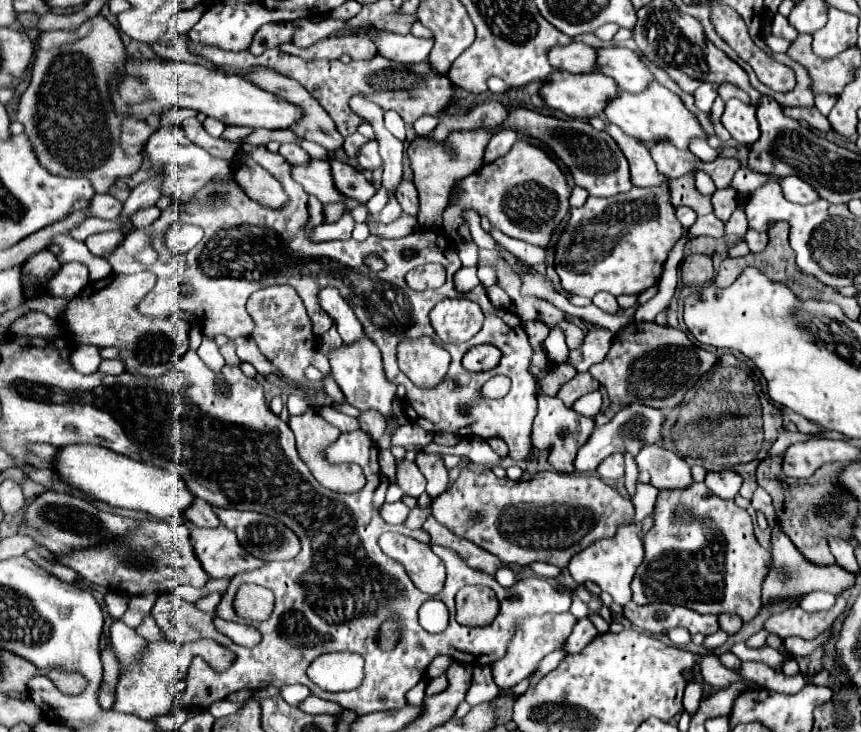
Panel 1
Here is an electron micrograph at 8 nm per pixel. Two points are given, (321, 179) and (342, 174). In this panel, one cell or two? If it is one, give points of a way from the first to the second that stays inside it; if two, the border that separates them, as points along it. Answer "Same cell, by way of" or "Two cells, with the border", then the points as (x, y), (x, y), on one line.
Two cells, with the border (328, 161), (331, 169), (332, 183), (335, 183), (336, 191), (339, 191), (340, 195), (346, 196), (348, 199), (360, 202), (361, 204)

